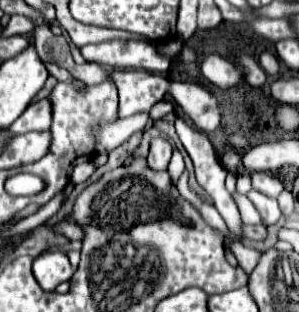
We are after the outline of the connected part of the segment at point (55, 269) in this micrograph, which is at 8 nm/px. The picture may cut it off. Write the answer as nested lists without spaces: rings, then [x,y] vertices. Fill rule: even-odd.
[[[54,251],[36,257],[32,265],[32,273],[44,291],[54,291],[60,283],[70,281],[72,267],[64,251]]]

